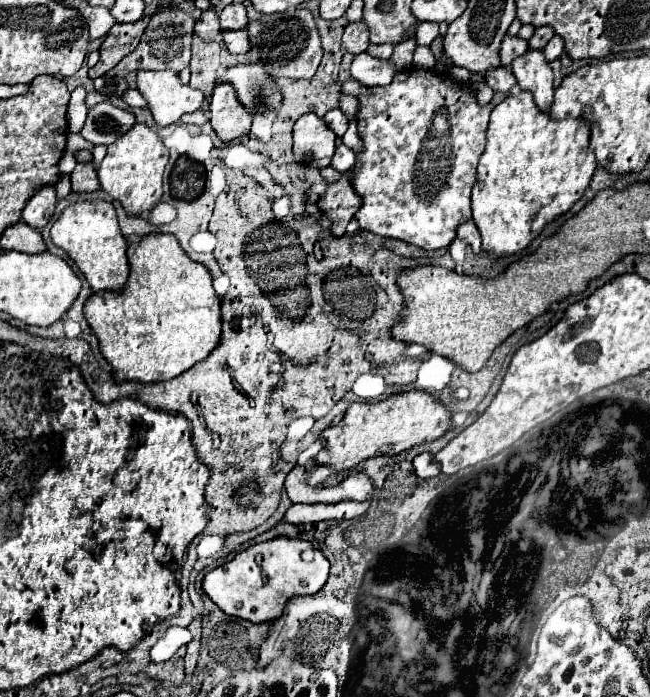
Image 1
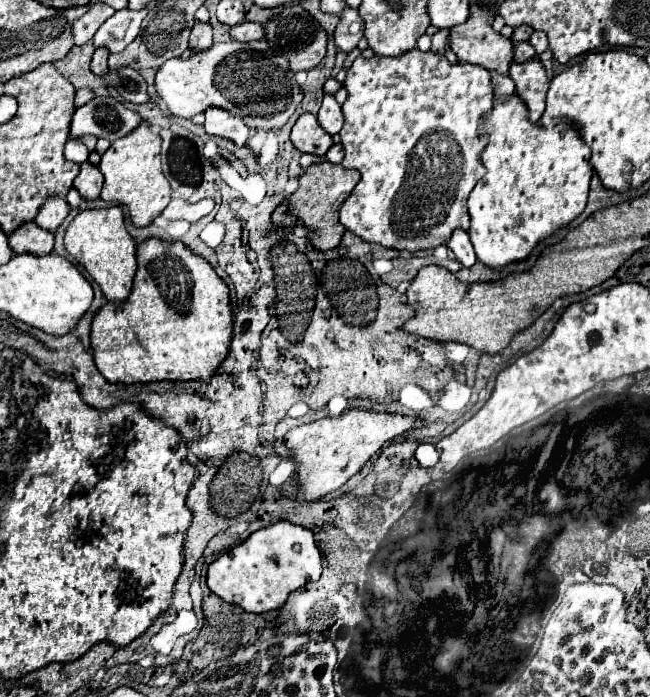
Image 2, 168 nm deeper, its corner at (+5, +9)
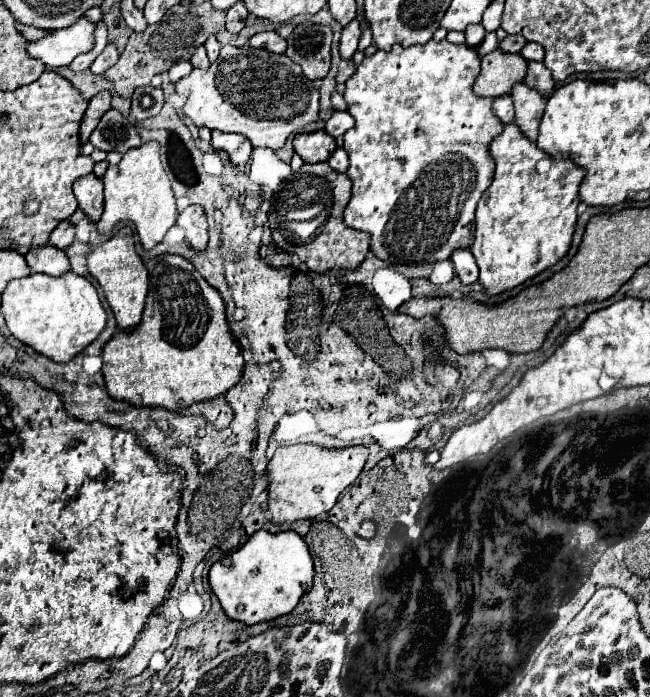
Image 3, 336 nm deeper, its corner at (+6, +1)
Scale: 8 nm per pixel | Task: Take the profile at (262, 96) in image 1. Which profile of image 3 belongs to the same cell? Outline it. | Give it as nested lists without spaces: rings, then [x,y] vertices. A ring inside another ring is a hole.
[[[224,46],[220,50],[218,60],[212,62],[208,70],[192,70],[188,76],[178,80],[174,88],[176,94],[186,94],[182,112],[196,126],[206,126],[210,130],[222,132],[238,132],[246,136],[252,142],[252,146],[272,150],[282,148],[290,134],[296,134],[308,122],[314,122],[318,114],[318,90],[308,78],[304,78],[302,82],[300,66],[296,66],[288,56],[270,54],[268,50],[254,50],[250,46]]]

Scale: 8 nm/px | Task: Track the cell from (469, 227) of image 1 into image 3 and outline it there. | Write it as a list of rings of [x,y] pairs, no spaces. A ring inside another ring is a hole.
[[[458,248],[452,252],[452,262],[456,266],[456,274],[460,276],[462,284],[472,284],[478,280],[478,266],[470,250]]]

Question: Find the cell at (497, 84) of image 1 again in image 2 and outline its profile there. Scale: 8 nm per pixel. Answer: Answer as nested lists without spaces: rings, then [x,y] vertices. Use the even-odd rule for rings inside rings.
[[[491,72],[491,84],[493,84],[493,92],[495,92],[497,100],[507,100],[515,92],[513,80],[509,76],[503,76],[503,74]]]

